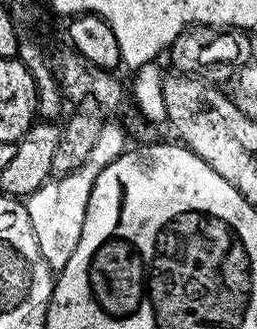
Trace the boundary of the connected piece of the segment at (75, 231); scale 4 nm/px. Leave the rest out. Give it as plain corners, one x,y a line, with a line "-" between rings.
103,122
100,137
96,137
88,161
78,164
78,168
68,175
51,178
25,200
26,212
32,221
32,233
36,233
36,245
51,269
61,269
68,265
68,257
72,257
84,229
84,217
92,185
96,177
100,177
102,170
127,150
126,141
128,142
127,128
122,123

